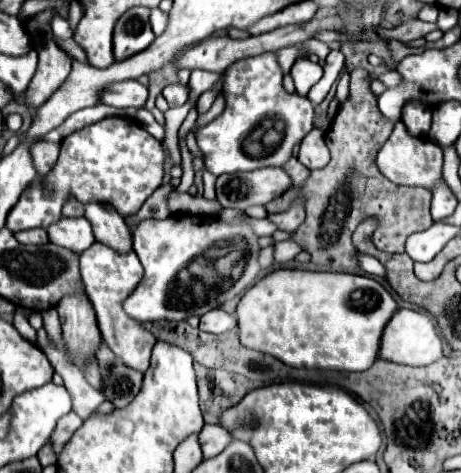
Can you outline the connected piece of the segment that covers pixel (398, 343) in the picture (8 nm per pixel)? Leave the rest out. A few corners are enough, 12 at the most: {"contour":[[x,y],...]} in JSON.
{"contour":[[399,308],[379,356],[407,366],[443,358],[429,312]]}

